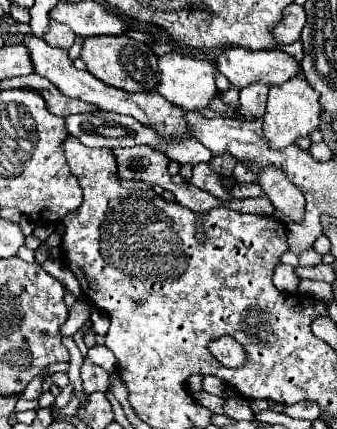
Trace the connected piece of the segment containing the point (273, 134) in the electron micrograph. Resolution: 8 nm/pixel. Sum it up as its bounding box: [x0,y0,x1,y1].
[263,77,319,149]

